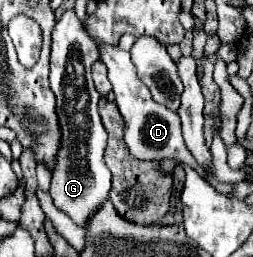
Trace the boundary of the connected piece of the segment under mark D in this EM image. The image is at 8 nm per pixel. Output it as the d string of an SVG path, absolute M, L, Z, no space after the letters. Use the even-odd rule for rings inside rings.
M102 47L100 49L100 61L108 67L108 79L112 83L112 91L114 91L114 103L118 105L120 115L124 117L124 143L128 147L128 151L140 159L140 161L162 161L162 159L176 159L180 163L190 165L200 177L204 177L216 191L220 193L232 193L234 185L230 183L220 183L214 177L210 177L206 173L206 169L202 169L192 153L186 149L184 139L182 139L182 131L180 131L180 117L178 113L154 103L154 99L150 97L150 91L146 89L146 85L138 79L134 65L130 63L130 53L120 49L120 47Z

